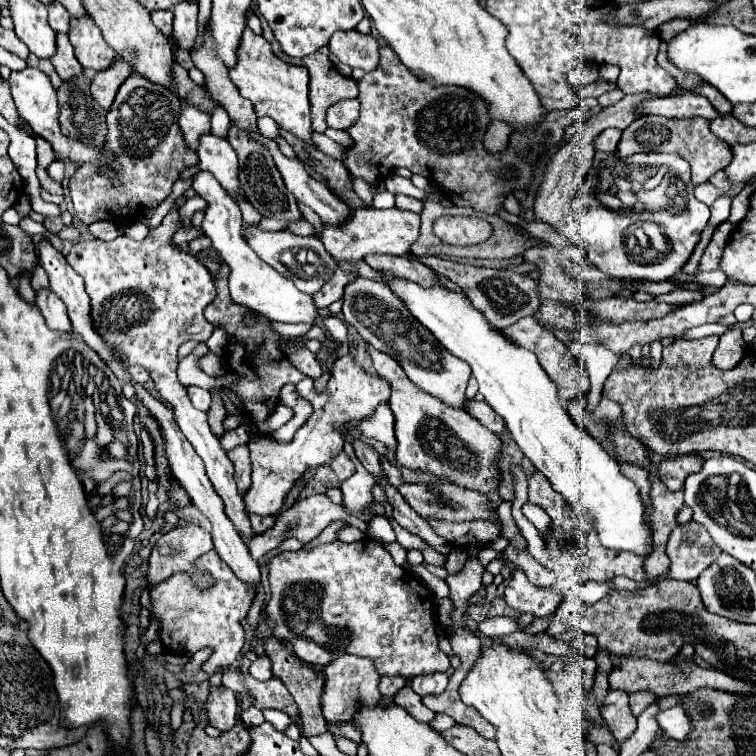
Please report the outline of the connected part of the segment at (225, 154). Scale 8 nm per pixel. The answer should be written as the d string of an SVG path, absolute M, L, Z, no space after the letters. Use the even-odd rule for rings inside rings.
M202 134L196 154L200 158L200 170L212 172L214 178L236 200L236 196L240 196L242 190L238 182L238 158L230 142L224 138L216 138L214 134Z

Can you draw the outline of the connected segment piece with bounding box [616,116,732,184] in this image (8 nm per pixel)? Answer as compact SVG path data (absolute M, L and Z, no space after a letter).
M640 116L636 118L624 132L618 142L616 154L618 158L626 158L634 152L674 152L680 154L684 160L688 160L692 168L692 182L704 184L708 178L724 170L732 160L732 150L726 142L720 142L712 132L708 132L708 120L704 118L688 118L688 120L676 120L676 118L664 118L664 116Z

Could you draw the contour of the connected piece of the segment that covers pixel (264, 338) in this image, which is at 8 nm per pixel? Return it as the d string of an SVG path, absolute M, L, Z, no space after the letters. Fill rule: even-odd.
M222 266L220 274L218 274L218 280L216 280L218 296L216 296L216 300L212 304L206 306L204 316L206 316L206 320L210 324L222 326L228 332L228 338L230 338L230 344L228 344L228 364L230 364L230 368L236 368L236 372L240 376L244 376L242 382L232 386L232 390L238 392L244 398L246 412L256 422L262 422L262 420L270 418L270 414L278 406L278 392L280 392L280 388L284 384L298 384L306 376L286 360L286 356L282 354L282 350L278 346L280 336L270 330L270 322L264 316L258 316L258 322L252 328L244 326L242 316L248 312L248 308L236 306L234 302L230 302L226 276L228 276L228 268Z

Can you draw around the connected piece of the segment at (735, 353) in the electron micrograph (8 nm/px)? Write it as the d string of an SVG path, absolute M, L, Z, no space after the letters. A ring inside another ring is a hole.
M732 328L720 336L720 344L714 352L712 362L716 368L728 370L728 368L734 368L742 360L744 352L746 352L746 342L742 340L742 330Z

